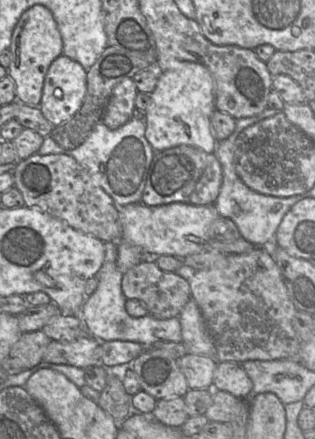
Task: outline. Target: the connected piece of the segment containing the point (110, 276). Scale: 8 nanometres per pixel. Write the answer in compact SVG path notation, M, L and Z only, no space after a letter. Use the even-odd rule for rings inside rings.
M115 242L105 243L105 259L95 277L98 285L96 290L86 297L82 308L81 318L86 333L100 342L122 340L137 342L146 347L152 347L158 342L182 342L182 332L179 317L159 320L151 315L140 318L131 317L126 309L126 298L122 292L121 281L123 273L117 267L117 245ZM157 330L157 336L155 332Z

